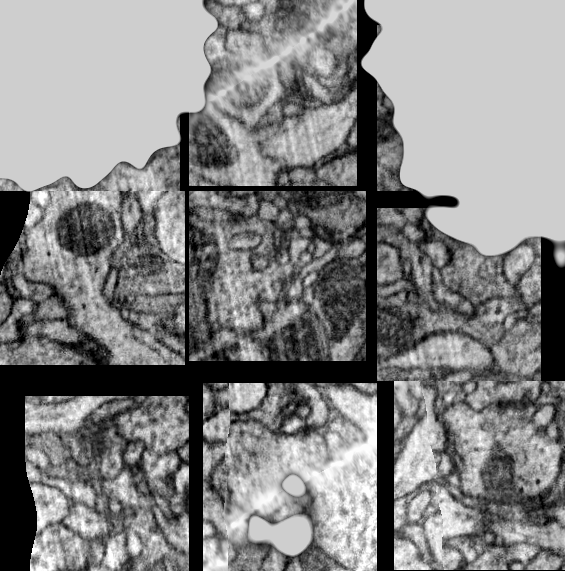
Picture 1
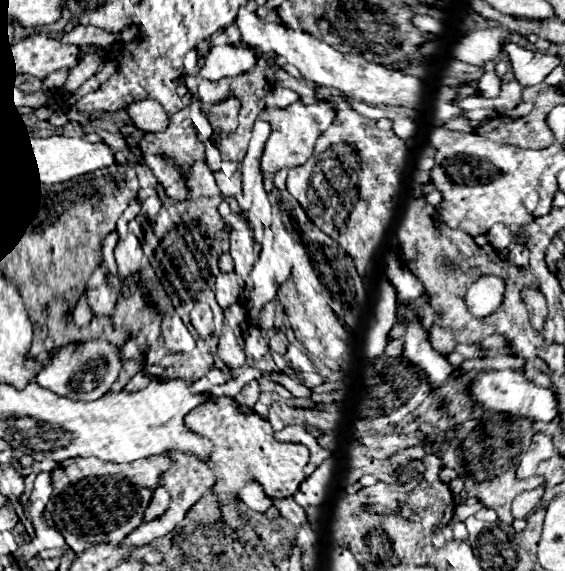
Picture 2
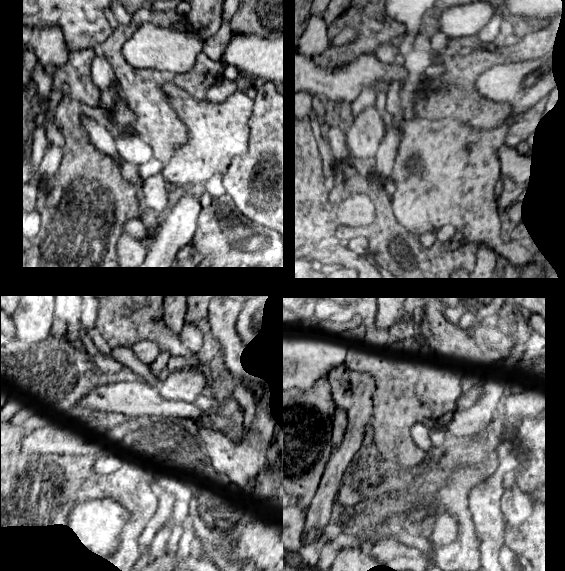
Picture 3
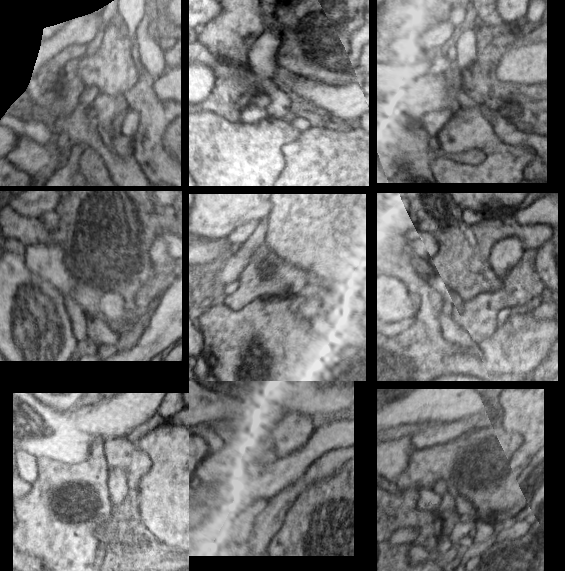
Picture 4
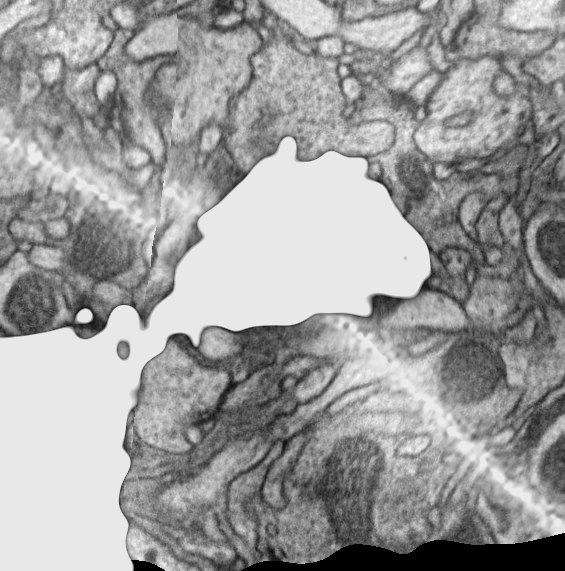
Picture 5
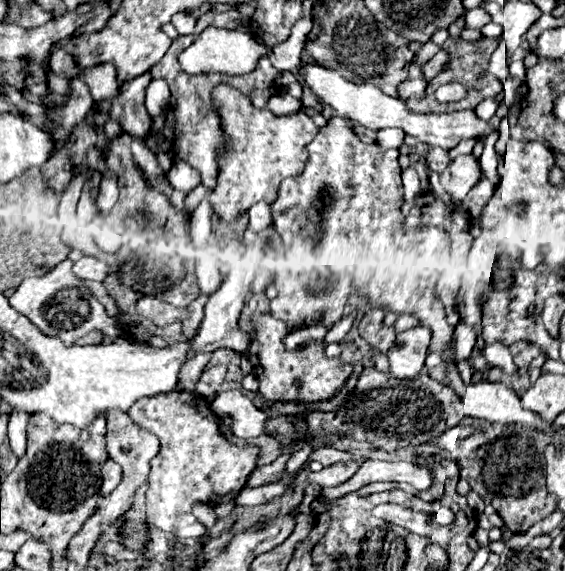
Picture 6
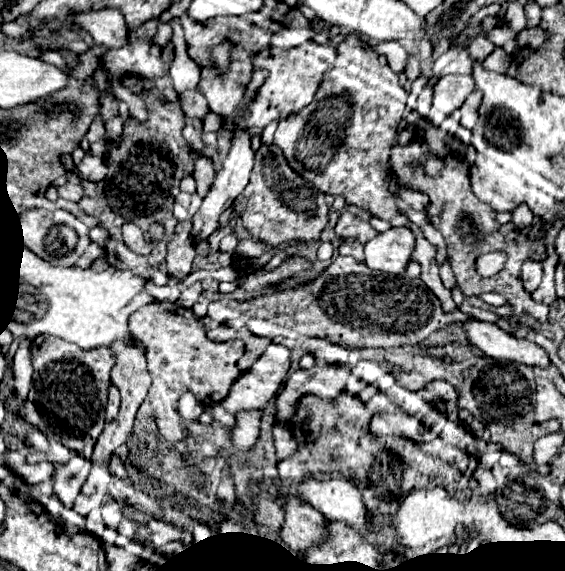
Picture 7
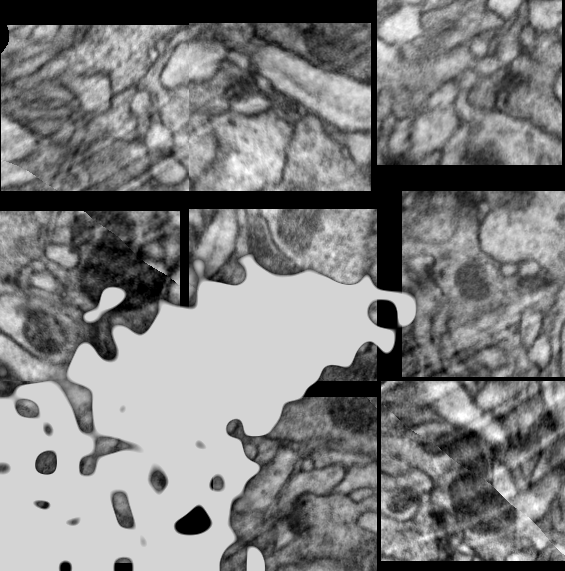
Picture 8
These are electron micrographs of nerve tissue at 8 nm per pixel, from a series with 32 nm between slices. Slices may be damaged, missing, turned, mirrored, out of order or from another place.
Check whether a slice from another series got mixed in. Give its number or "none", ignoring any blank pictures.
none

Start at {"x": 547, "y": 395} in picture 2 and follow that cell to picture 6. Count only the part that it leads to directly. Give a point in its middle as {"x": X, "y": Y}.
{"x": 494, "y": 402}

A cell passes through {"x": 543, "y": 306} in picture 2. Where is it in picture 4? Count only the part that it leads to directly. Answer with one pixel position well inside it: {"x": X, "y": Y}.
{"x": 507, "y": 254}

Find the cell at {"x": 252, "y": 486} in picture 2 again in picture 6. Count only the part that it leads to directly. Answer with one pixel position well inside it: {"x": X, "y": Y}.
{"x": 206, "y": 516}

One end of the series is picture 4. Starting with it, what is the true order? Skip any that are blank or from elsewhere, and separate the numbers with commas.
4, 1, 5, 6, 3, 8, 7, 2

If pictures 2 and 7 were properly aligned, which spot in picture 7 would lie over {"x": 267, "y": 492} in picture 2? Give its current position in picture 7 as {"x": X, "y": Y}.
{"x": 198, "y": 396}

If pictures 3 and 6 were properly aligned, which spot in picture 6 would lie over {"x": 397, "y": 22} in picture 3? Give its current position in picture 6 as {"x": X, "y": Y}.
{"x": 496, "y": 82}

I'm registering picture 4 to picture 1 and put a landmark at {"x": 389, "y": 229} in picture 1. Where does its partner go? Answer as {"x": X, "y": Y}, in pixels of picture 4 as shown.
{"x": 395, "y": 260}

